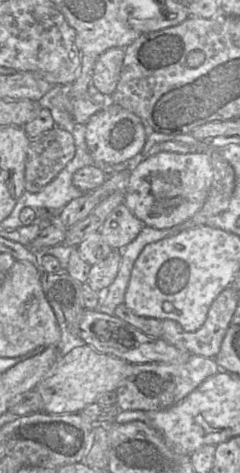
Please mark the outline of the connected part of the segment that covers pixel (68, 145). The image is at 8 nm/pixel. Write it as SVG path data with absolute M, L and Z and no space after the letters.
M54 127L30 139L25 164L25 190L43 190L75 156L74 139L70 132Z

